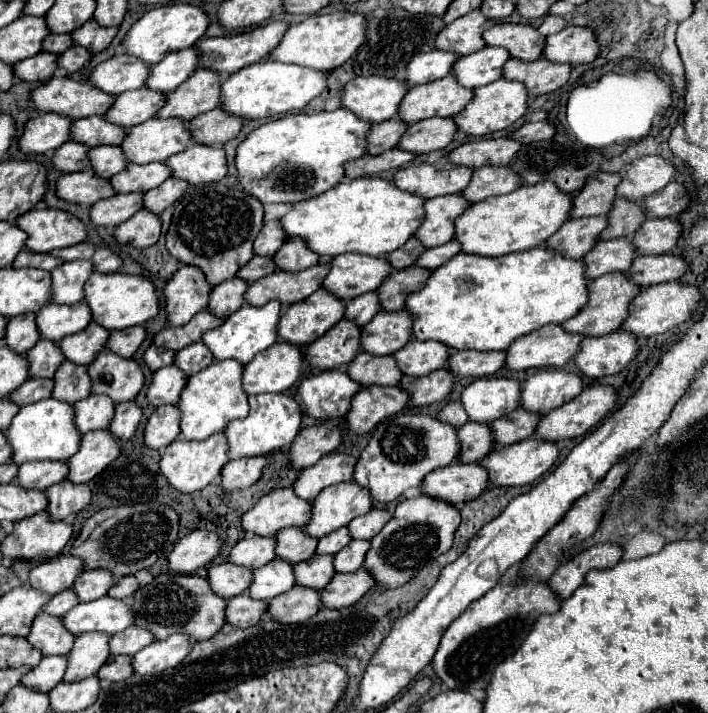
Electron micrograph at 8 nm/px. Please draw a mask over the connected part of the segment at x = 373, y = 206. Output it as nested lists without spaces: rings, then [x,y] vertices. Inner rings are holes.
[[[352,179],[310,201],[296,203],[294,209],[282,217],[282,227],[290,237],[306,239],[308,247],[320,257],[343,253],[384,257],[418,231],[424,221],[424,201],[424,197],[402,191],[388,179]]]

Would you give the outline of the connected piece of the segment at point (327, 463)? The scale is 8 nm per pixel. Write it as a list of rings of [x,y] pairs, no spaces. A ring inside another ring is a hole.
[[[346,453],[324,455],[316,465],[306,467],[294,483],[294,491],[302,499],[314,499],[324,487],[352,481],[356,459]]]

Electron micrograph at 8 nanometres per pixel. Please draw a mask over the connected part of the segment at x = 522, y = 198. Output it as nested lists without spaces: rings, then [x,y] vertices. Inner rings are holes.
[[[554,183],[522,185],[518,191],[500,197],[488,197],[482,203],[472,203],[464,215],[456,219],[456,241],[462,243],[464,253],[500,257],[514,251],[526,251],[542,245],[568,219],[572,209],[572,195],[562,193]]]

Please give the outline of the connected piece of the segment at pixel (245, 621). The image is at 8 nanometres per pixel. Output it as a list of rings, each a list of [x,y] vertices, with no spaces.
[[[248,593],[236,595],[232,599],[228,599],[228,607],[226,607],[226,621],[232,623],[234,627],[250,627],[256,625],[262,615],[266,613],[268,603],[266,601],[252,601],[252,597]]]

